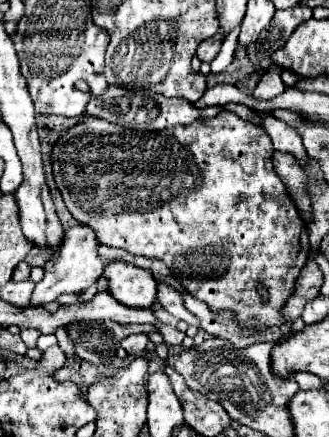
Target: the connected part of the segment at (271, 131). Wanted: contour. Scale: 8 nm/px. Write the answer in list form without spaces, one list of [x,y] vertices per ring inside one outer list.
[[[264,115],[264,125],[262,127],[270,135],[270,139],[274,143],[274,149],[284,151],[284,153],[292,153],[302,167],[306,165],[306,151],[304,151],[302,139],[298,139],[298,133],[294,131],[294,127],[284,125],[274,115]]]

